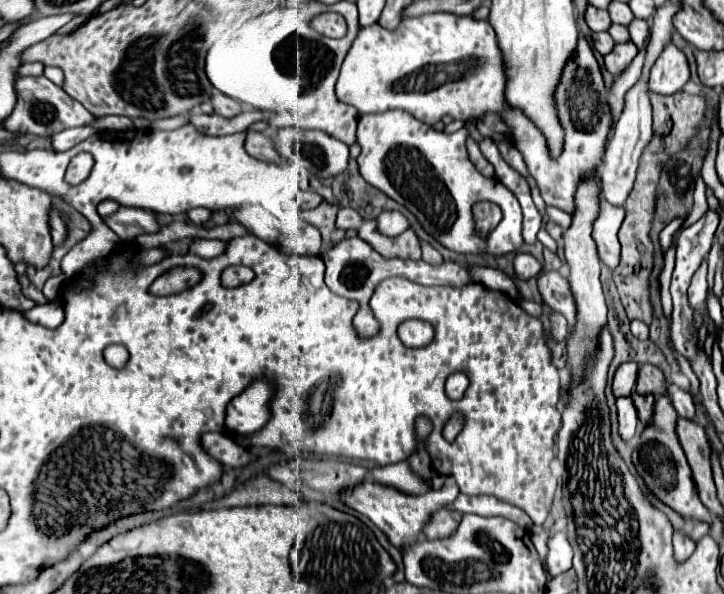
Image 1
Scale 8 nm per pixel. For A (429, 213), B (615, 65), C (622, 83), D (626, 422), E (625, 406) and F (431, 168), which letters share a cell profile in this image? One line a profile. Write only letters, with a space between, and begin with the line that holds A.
A F
B
C
D E

